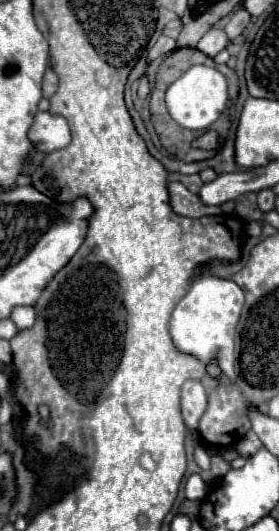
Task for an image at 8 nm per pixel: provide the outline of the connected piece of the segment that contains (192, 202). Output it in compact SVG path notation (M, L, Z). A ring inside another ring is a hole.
M168 183L170 207L174 213L184 217L204 217L204 215L222 215L220 207L204 205L198 195L190 193L182 183Z

